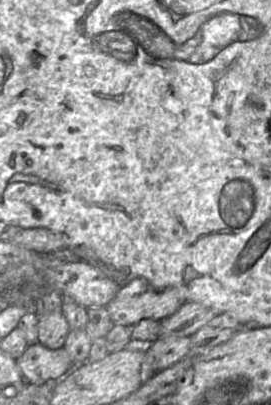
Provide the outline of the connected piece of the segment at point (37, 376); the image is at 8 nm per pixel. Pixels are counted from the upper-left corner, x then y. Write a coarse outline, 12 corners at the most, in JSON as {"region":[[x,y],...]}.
{"region":[[30,344],[16,362],[25,381],[56,383],[75,366],[64,347]]}

